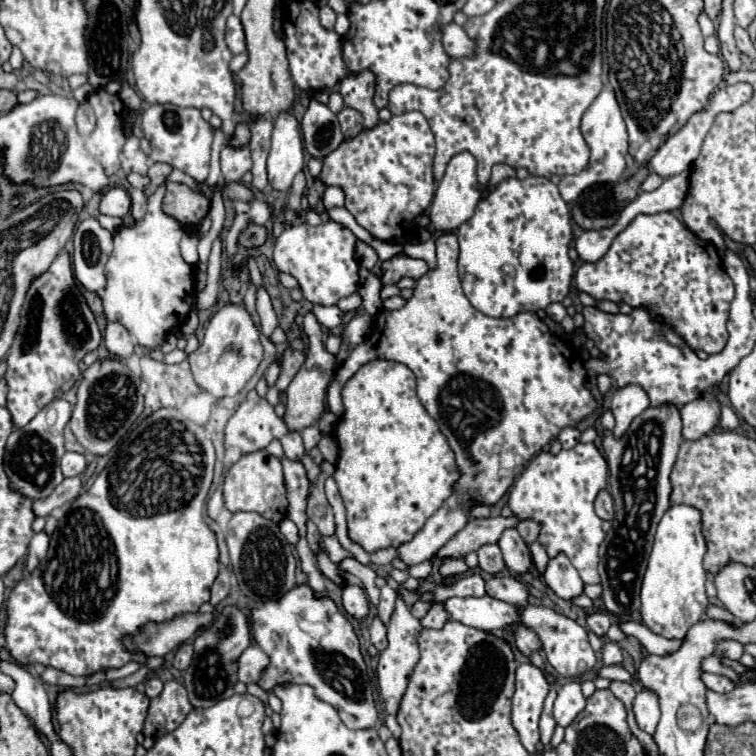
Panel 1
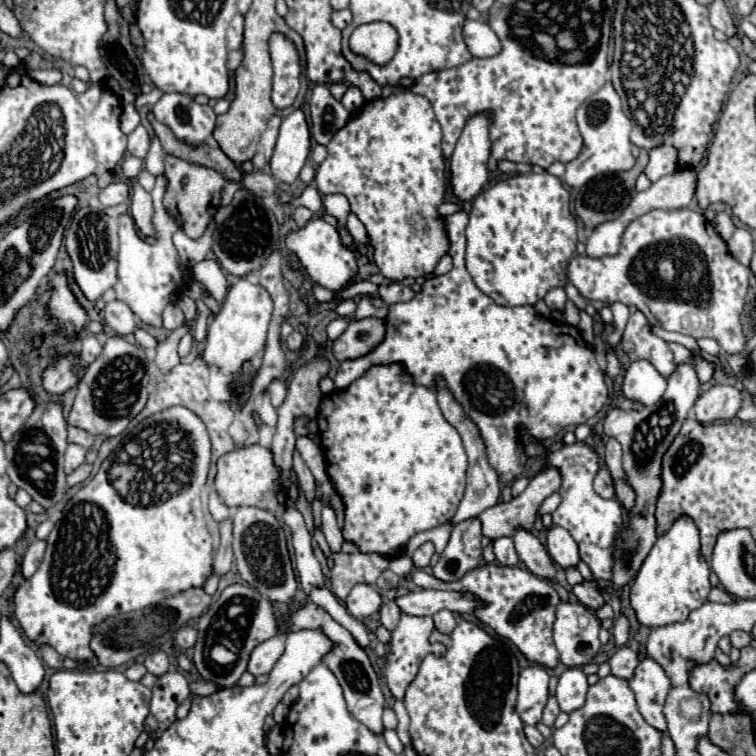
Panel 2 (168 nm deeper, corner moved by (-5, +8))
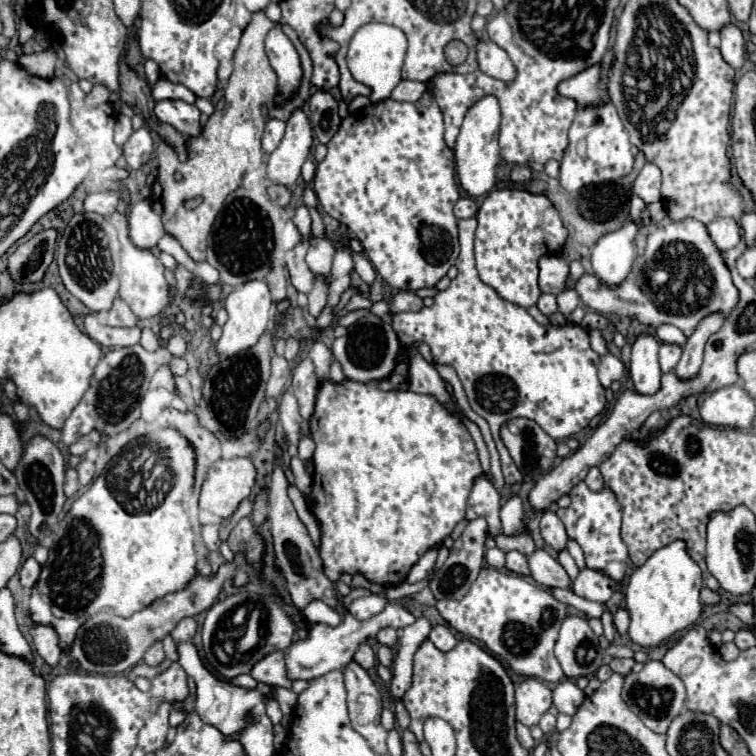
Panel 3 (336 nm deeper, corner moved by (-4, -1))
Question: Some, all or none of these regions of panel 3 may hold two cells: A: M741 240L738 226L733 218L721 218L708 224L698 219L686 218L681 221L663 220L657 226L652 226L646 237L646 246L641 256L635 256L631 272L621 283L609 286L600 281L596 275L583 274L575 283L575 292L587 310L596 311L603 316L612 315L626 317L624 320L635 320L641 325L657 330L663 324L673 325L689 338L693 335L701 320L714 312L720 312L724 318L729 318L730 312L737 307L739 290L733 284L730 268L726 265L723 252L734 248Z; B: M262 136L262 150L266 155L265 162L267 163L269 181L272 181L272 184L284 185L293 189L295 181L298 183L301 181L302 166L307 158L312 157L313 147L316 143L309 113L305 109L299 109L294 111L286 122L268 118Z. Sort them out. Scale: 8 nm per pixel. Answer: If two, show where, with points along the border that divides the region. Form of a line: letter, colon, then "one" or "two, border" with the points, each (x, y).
A: two, border (706, 224), (706, 230), (710, 238), (723, 251)
B: two, border (286, 122), (278, 145), (267, 157)

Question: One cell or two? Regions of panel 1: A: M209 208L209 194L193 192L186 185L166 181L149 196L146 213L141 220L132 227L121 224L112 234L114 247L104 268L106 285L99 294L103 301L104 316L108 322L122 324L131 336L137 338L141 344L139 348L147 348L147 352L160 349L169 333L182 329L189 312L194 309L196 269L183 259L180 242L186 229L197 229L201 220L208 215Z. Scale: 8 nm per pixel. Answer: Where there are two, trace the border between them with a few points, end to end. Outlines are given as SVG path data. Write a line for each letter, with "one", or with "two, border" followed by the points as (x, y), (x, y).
A: two, border (165, 184), (161, 208), (174, 217), (185, 229)

